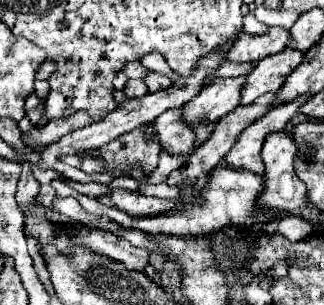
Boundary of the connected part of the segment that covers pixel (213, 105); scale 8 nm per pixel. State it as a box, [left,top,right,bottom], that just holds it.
[181,77,245,151]

